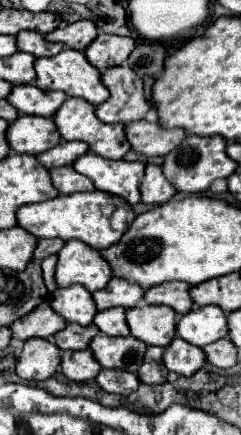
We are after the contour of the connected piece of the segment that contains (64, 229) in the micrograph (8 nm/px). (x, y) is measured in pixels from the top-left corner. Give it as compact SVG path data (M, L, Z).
M77 192L69 196L57 196L53 200L45 200L39 204L27 204L17 210L19 226L31 232L37 238L63 238L67 240L81 240L93 248L109 248L117 240L121 240L123 232L113 228L111 214L113 214L113 196L107 192Z

